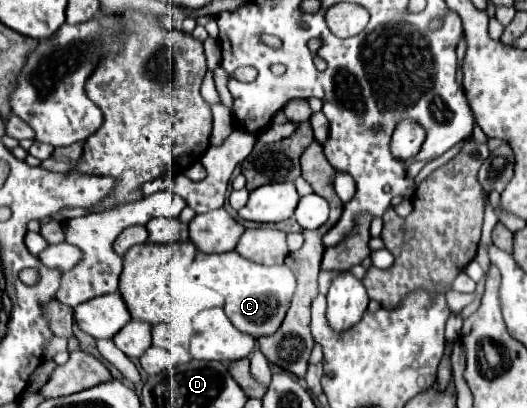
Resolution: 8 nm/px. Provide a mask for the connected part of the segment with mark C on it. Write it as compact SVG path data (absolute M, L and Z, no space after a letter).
M198 252L188 268L188 276L198 284L204 284L222 294L226 300L224 312L230 318L230 322L236 324L238 330L248 332L254 338L270 336L280 328L296 288L296 278L284 264L262 266L242 258L238 252L226 252L226 254Z

